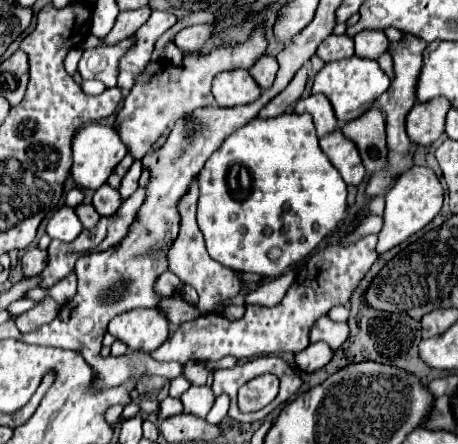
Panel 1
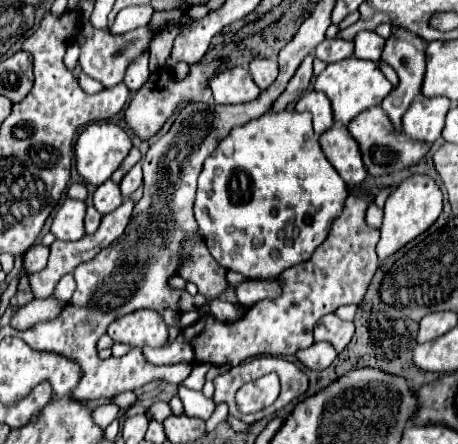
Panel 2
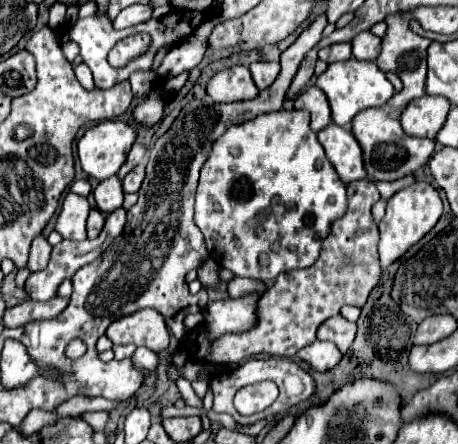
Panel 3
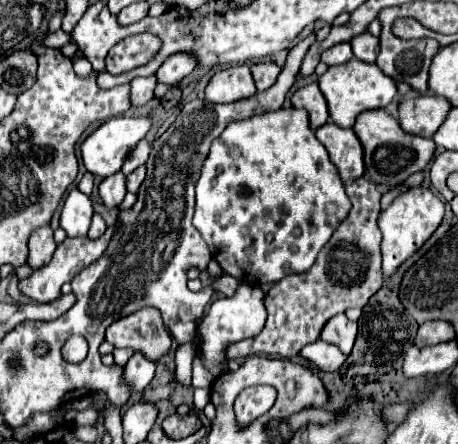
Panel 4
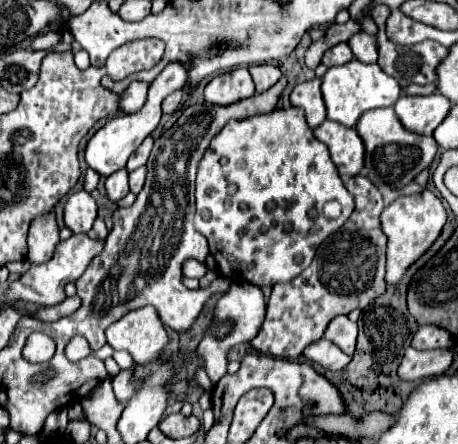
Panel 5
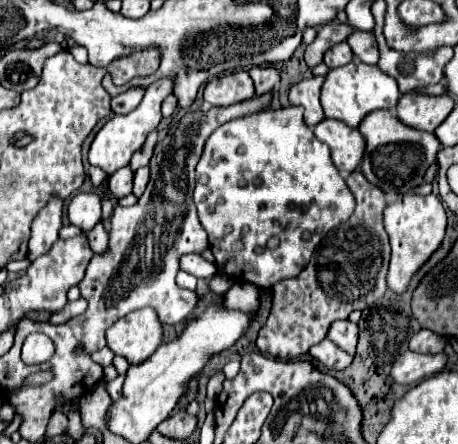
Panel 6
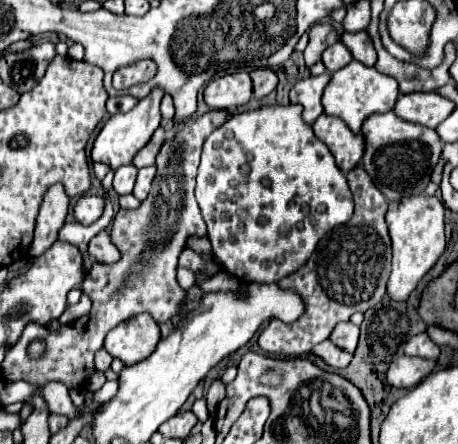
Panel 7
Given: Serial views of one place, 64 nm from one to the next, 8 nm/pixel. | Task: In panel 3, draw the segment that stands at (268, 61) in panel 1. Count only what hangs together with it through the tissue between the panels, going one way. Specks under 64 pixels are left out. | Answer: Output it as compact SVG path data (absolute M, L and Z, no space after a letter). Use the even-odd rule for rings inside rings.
M252 62L250 72L258 90L266 90L276 80L280 72L280 64L278 62Z

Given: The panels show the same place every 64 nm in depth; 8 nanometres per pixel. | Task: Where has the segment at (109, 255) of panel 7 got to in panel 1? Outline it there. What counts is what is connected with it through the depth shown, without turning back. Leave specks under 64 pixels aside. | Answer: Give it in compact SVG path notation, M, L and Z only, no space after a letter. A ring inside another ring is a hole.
M80 204L76 208L76 212L80 212L80 220L82 220L84 228L88 228L88 230L94 228L98 224L98 220L100 220L100 214L94 210L92 204Z

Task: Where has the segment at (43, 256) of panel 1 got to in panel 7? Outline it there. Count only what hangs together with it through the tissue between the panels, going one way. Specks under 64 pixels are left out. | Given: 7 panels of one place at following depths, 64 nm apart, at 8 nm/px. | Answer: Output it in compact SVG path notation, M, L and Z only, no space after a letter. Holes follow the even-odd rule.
M52 184L48 192L44 194L40 214L36 220L36 230L34 230L34 240L30 244L30 256L36 258L44 254L58 236L58 230L64 226L66 214L68 214L70 198L64 190L62 184Z

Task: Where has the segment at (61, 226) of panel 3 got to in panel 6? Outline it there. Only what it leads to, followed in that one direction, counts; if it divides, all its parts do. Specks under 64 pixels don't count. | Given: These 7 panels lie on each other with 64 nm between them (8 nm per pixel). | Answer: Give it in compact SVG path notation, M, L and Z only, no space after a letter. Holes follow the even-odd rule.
M76 194L68 206L68 218L74 226L92 230L100 222L100 196L98 194Z

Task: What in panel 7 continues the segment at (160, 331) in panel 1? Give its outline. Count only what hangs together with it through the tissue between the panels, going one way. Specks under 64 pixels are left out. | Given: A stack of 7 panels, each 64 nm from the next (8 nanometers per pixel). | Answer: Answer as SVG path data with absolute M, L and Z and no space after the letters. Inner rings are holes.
M144 314L112 328L104 340L104 348L112 358L118 358L126 362L126 366L132 366L148 358L158 342L160 328L148 314Z

